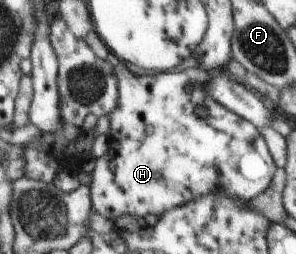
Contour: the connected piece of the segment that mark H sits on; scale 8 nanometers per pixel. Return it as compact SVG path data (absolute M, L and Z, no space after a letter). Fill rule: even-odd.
M121 61L117 64L113 62L112 69L115 71L116 86L119 89L119 97L117 97L116 108L113 109L107 116L110 122L110 130L107 134L108 149L103 156L95 158L95 168L91 174L91 181L89 182L89 196L92 206L92 211L114 221L119 217L129 215L132 217L142 218L146 214L153 214L153 216L159 216L160 214L167 213L168 210L175 209L178 206L195 199L197 197L206 195L207 193L213 193L215 190L220 189L225 195L229 197L235 197L236 199L251 200L254 196L261 194L267 186L273 176L276 169L275 163L267 150L265 141L261 136L259 130L252 125L249 121L241 118L238 114L233 114L233 111L227 110L224 106L221 106L218 102L215 102L213 98L206 93L203 87L197 87L195 85L198 73L193 69L185 69L182 71L175 71L167 68L165 71L155 74L143 74L141 76L133 75ZM185 86L193 87L190 91L183 90ZM203 108L206 110L205 115L199 114L197 110Z

